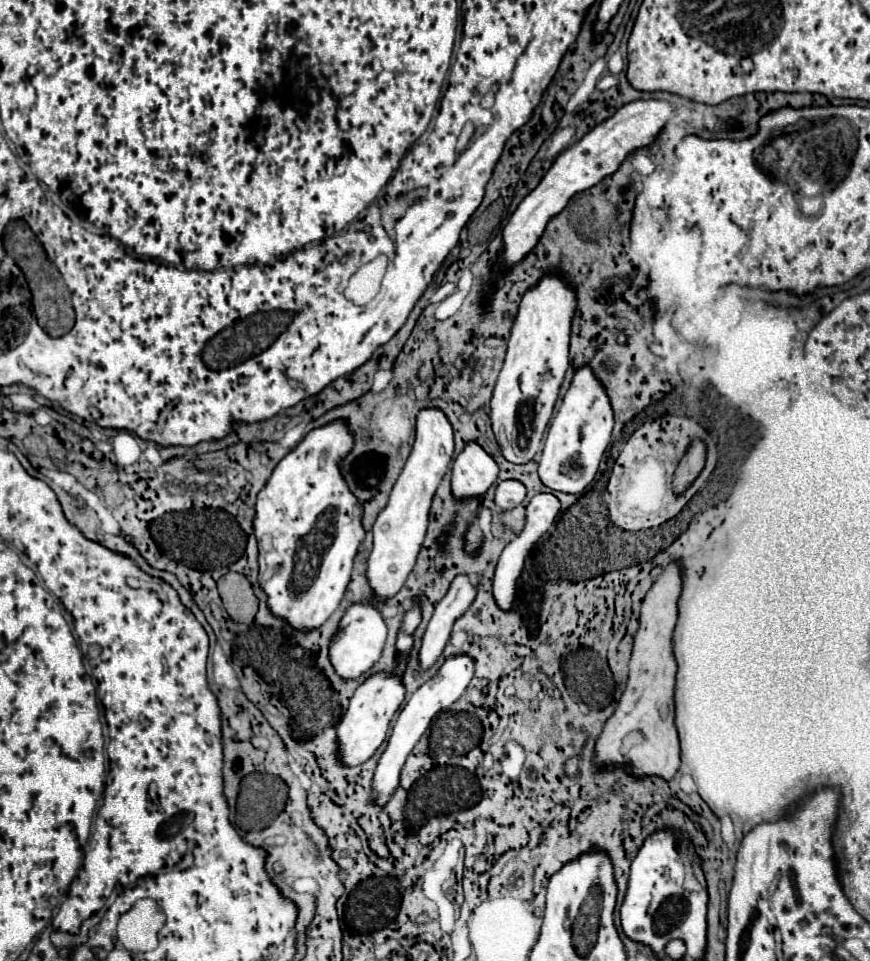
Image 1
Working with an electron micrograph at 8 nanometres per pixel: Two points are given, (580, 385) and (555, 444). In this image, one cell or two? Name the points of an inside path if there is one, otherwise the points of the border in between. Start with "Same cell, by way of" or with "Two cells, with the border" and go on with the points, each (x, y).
Same cell, by way of (567, 436), (557, 441)

